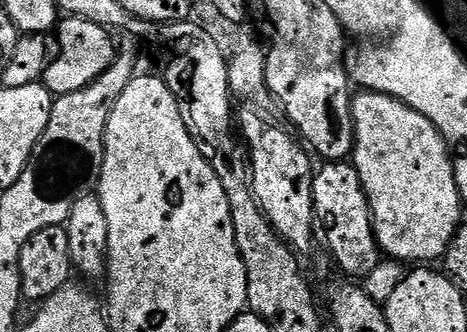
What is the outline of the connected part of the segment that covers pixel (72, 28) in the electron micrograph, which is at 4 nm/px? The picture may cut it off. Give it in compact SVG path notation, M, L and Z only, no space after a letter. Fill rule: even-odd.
M68 16L59 21L55 29L56 44L54 40L54 55L49 59L48 69L44 71L42 81L45 88L53 97L65 96L74 90L82 90L90 86L110 67L117 59L118 48L110 37L109 29L101 24L95 24L81 16Z

